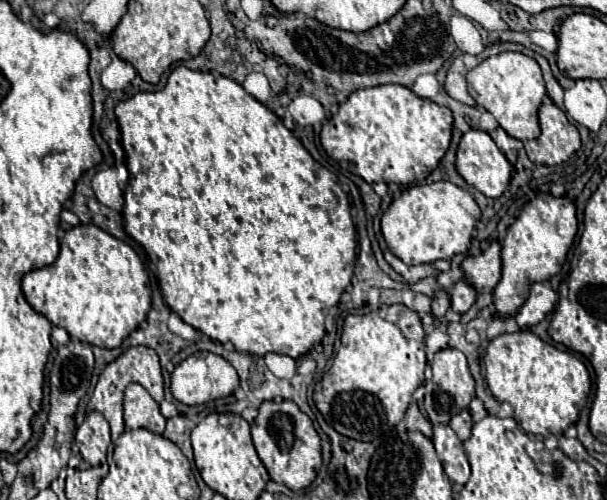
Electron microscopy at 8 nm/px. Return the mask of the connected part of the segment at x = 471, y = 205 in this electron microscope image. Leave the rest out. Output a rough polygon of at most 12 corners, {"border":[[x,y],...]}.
{"border":[[416,184],[384,212],[404,264],[468,254],[480,208],[456,184]]}

